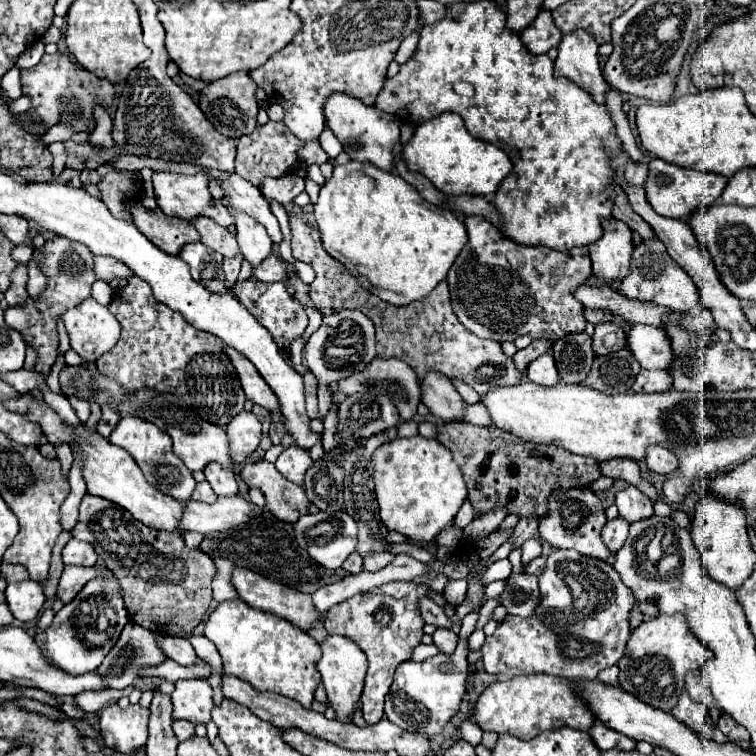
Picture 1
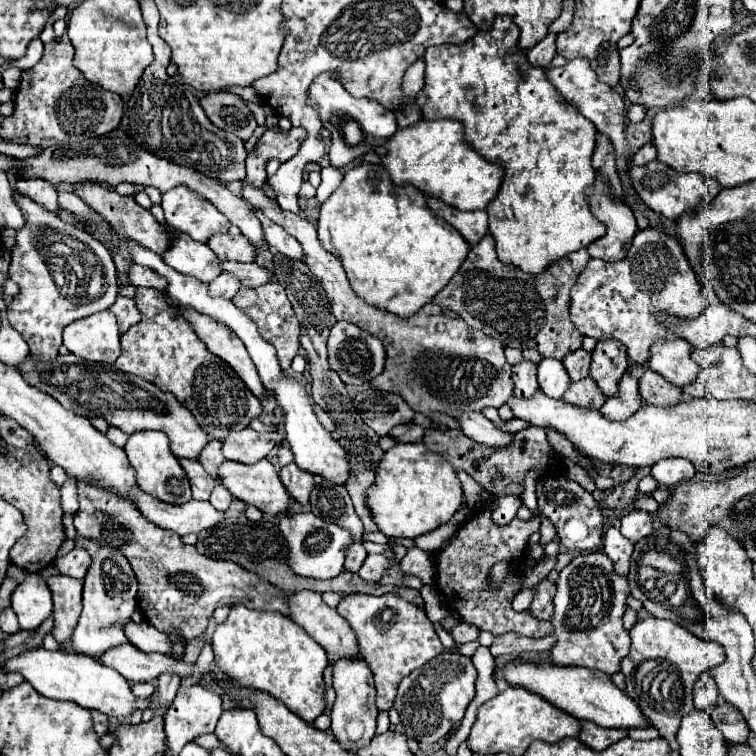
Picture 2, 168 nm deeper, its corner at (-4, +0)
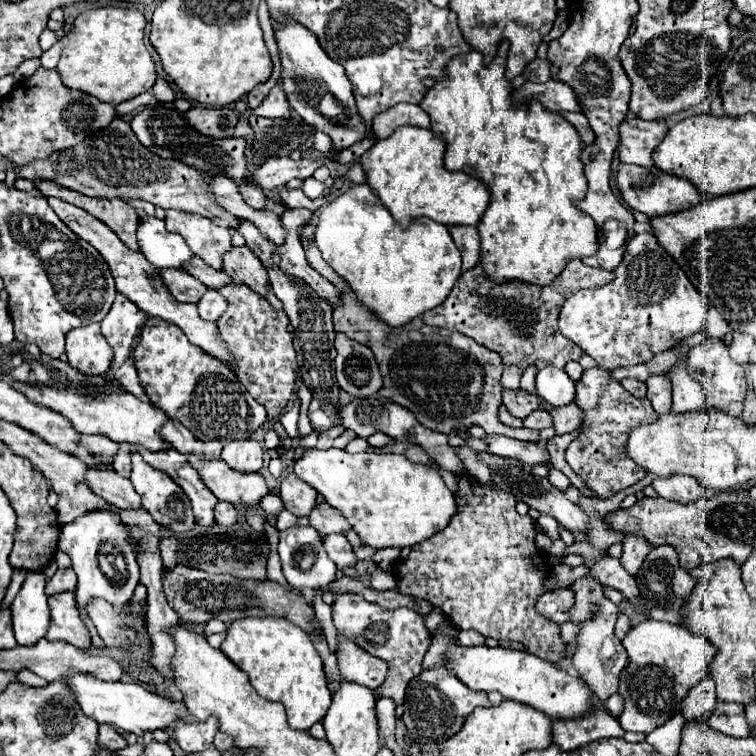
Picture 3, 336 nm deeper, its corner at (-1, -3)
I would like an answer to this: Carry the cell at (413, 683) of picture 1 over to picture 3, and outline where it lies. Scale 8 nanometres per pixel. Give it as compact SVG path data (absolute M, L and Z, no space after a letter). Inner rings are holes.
M445 664L435 666L431 670L423 670L419 676L415 676L409 682L405 702L403 702L403 716L407 736L417 744L425 746L429 742L445 742L453 734L457 734L465 722L465 718L477 708L477 706L489 706L485 692L475 692L469 686L465 686Z

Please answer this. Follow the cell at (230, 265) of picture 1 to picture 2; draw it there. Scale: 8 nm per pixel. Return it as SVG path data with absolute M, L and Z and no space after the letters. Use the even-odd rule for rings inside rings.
M220 273L212 283L208 283L208 295L210 297L224 297L232 299L240 289L240 281L232 277L230 273Z

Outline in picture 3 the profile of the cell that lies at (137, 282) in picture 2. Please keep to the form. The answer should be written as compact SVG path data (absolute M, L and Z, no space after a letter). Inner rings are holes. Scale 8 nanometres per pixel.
M159 270L159 278L179 302L199 302L207 290L203 282L189 276L185 270Z

